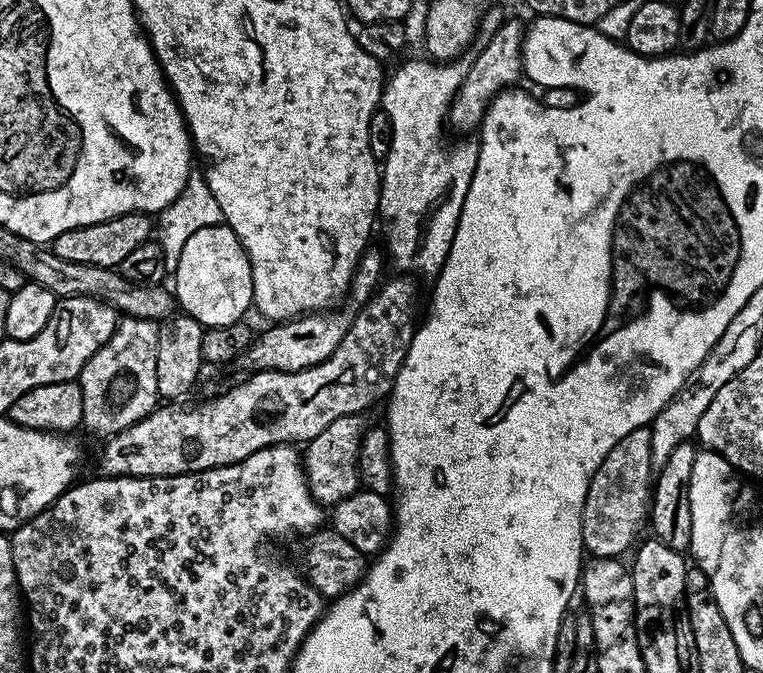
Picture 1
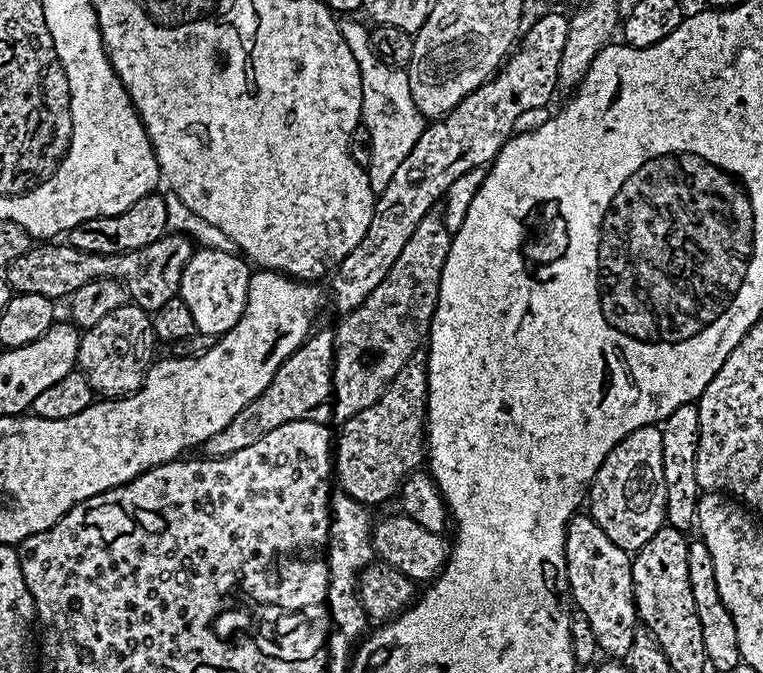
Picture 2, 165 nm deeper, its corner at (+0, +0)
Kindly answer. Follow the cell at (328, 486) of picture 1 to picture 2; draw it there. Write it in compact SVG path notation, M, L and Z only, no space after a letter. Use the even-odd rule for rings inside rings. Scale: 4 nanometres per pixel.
M413 358L373 404L339 425L334 440L334 479L340 489L365 506L393 499L400 485L419 469L416 467L425 463L427 410L428 365Z

